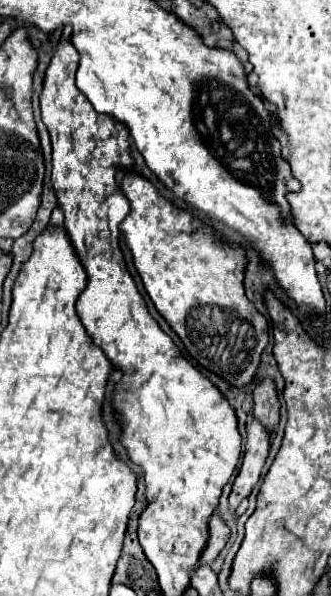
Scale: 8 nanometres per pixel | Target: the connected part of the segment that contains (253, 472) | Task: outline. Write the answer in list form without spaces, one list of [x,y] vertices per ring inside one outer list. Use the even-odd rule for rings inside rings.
[[[252,418],[246,422],[246,446],[244,446],[244,456],[242,456],[242,466],[240,472],[234,480],[232,494],[230,494],[230,506],[236,510],[240,500],[248,498],[254,484],[260,480],[262,466],[268,458],[270,450],[270,434],[262,426],[260,420]]]

